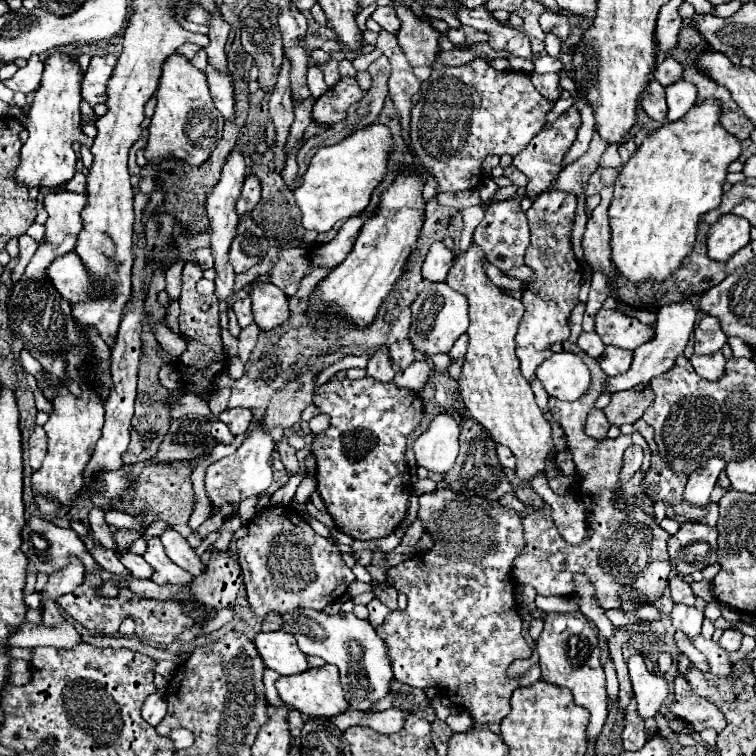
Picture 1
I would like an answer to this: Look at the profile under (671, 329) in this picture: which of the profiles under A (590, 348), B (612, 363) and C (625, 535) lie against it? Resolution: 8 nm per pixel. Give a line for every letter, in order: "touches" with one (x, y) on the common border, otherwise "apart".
A: apart
B: touches (627, 370)
C: touches (604, 384)

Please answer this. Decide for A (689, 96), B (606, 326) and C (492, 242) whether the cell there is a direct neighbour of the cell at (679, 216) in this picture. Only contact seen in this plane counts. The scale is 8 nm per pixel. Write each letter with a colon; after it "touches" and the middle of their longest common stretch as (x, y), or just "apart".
A: touches (684, 115)
B: apart
C: apart

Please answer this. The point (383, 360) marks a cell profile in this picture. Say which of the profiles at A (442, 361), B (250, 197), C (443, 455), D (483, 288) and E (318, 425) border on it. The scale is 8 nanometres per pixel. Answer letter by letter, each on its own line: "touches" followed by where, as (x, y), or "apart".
A: apart
B: apart
C: apart
D: apart
E: apart

